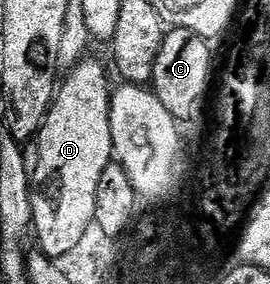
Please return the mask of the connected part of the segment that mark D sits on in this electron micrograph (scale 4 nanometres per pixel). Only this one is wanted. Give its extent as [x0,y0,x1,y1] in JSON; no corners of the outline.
[31,59,114,259]

